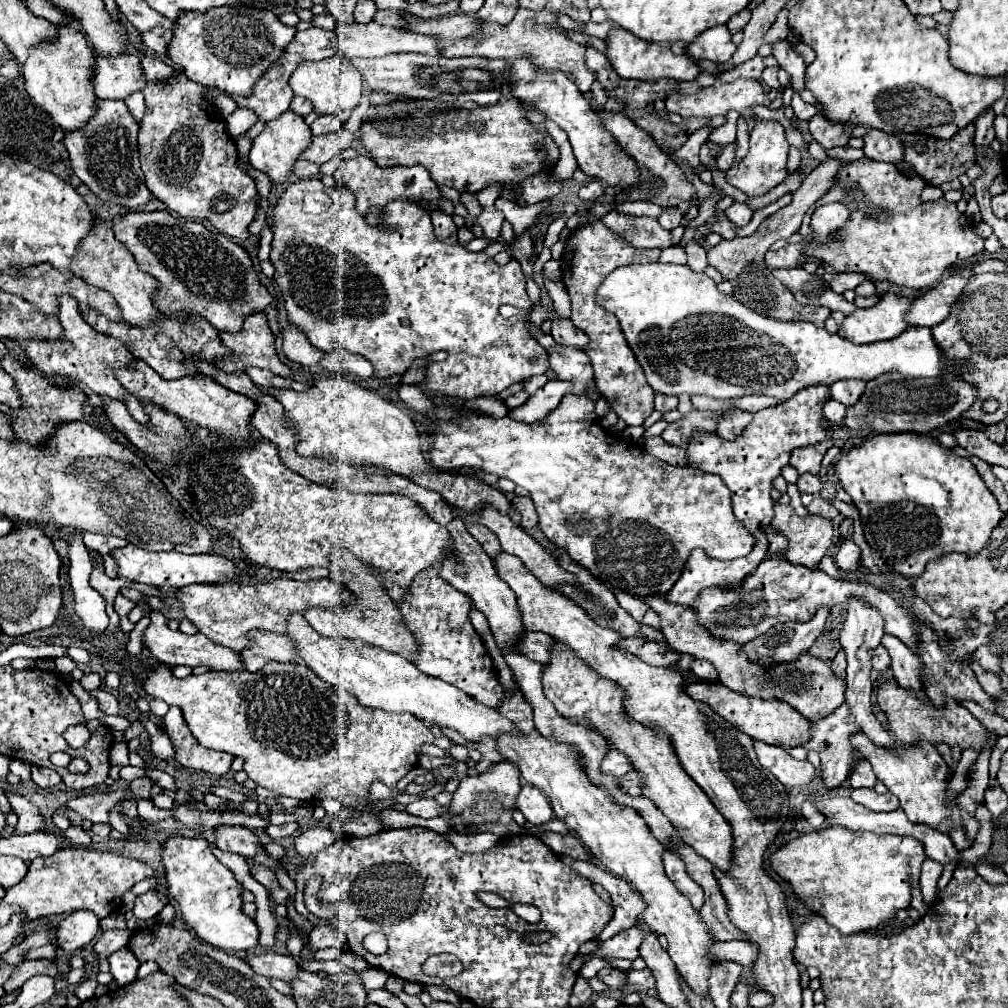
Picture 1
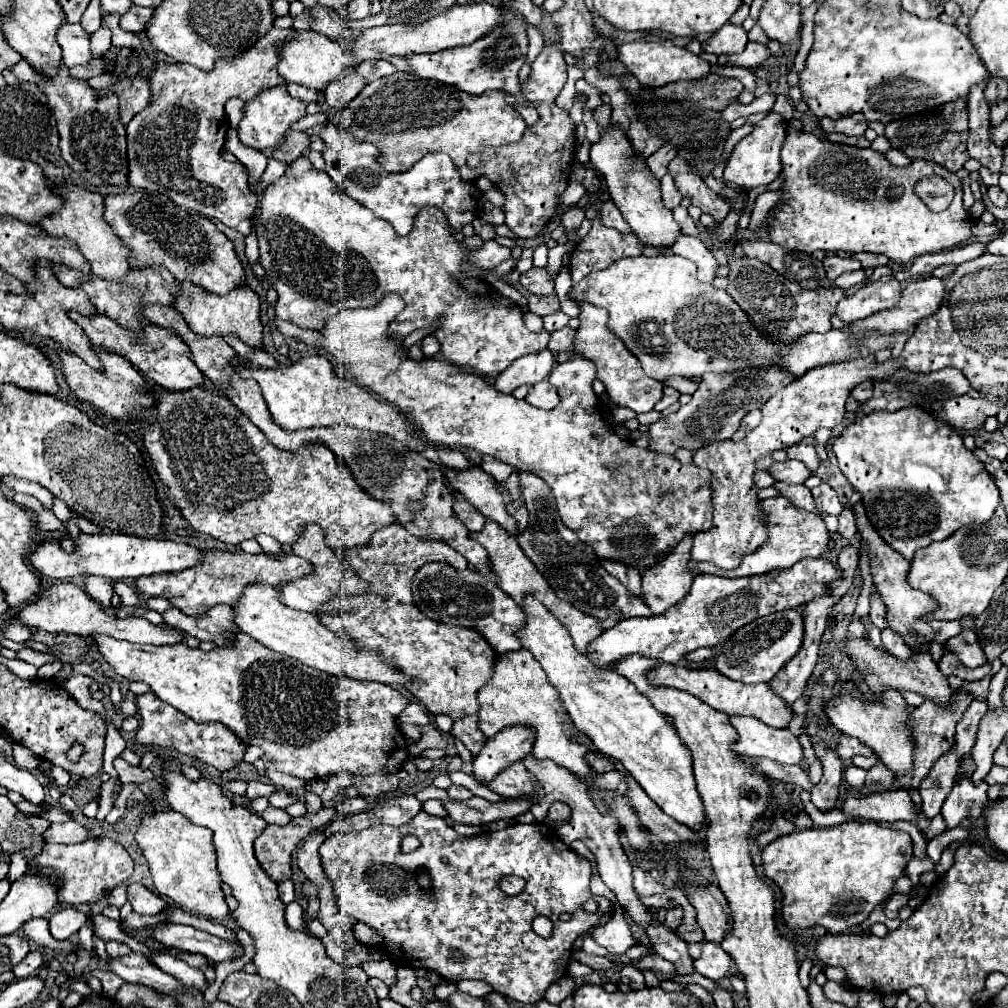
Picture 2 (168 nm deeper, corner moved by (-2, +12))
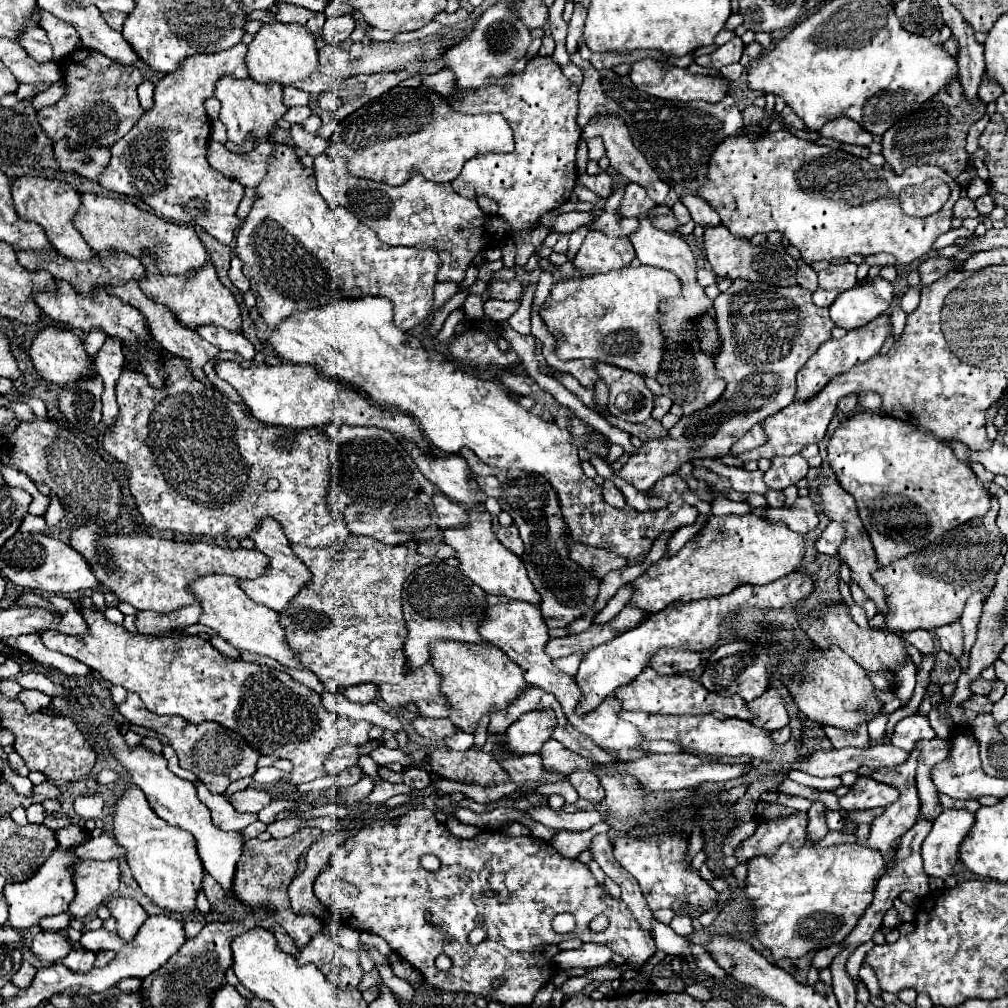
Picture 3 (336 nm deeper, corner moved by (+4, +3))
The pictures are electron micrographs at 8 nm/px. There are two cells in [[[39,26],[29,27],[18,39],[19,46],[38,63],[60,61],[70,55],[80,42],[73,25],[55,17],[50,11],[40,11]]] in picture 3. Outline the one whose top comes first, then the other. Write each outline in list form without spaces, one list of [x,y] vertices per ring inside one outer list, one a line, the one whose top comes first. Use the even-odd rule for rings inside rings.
[[[41,10],[40,15],[39,26],[45,29],[53,44],[55,61],[60,61],[74,51],[80,42],[80,36],[73,25],[55,17],[50,11]]]
[[[40,26],[29,27],[18,39],[19,46],[32,55],[38,63],[54,62],[54,47],[45,29]]]

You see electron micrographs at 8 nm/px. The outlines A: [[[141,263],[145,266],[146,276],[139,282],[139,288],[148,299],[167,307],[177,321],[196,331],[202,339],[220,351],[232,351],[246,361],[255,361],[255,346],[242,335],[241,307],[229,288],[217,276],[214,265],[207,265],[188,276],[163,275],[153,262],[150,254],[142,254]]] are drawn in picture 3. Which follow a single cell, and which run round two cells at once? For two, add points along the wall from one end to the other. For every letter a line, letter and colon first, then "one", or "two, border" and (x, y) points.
A: two, border (196, 330), (204, 324), (213, 324), (241, 333)

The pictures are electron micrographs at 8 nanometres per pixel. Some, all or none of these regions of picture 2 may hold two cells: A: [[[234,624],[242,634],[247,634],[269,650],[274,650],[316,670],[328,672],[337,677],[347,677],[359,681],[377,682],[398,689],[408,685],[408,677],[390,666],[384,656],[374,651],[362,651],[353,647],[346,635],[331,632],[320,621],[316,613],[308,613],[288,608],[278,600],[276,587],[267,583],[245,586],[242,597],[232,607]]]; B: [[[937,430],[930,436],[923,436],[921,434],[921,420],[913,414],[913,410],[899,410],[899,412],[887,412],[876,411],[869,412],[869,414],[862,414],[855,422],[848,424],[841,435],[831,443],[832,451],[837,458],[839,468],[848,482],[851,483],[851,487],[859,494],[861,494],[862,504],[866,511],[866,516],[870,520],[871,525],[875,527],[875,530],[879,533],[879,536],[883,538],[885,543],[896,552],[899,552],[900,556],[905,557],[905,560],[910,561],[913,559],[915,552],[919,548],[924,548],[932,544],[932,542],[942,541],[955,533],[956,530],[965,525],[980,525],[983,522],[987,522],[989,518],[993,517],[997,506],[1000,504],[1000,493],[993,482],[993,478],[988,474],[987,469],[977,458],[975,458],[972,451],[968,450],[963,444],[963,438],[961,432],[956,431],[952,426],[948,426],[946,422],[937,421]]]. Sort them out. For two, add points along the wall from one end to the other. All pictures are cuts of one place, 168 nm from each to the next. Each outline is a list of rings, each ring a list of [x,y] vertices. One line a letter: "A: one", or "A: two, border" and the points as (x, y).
A: one
B: one

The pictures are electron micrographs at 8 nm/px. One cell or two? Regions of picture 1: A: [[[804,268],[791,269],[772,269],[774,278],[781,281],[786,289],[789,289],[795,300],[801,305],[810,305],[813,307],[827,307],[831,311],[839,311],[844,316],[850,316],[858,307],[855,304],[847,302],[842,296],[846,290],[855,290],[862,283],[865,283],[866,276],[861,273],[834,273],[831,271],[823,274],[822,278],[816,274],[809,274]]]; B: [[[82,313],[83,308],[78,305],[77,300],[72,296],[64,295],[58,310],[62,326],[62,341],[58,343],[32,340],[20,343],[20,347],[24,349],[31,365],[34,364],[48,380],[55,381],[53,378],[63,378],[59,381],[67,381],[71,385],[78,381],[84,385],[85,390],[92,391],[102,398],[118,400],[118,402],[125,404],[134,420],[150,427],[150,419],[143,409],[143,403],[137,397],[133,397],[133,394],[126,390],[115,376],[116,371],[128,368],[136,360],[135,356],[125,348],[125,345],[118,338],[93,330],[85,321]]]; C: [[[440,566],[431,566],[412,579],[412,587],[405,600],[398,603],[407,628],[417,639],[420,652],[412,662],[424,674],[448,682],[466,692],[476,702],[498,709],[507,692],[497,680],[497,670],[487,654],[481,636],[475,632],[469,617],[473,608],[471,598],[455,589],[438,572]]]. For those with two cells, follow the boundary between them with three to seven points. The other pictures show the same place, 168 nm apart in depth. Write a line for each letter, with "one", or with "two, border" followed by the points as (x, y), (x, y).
A: two, border (822, 278), (831, 289), (841, 295)
B: one
C: one

